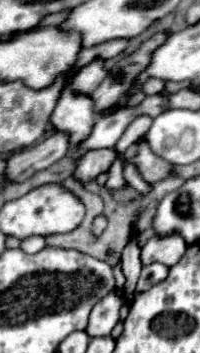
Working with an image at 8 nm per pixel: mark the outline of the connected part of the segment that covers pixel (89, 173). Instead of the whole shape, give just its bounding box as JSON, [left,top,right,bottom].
[75,150,115,182]

